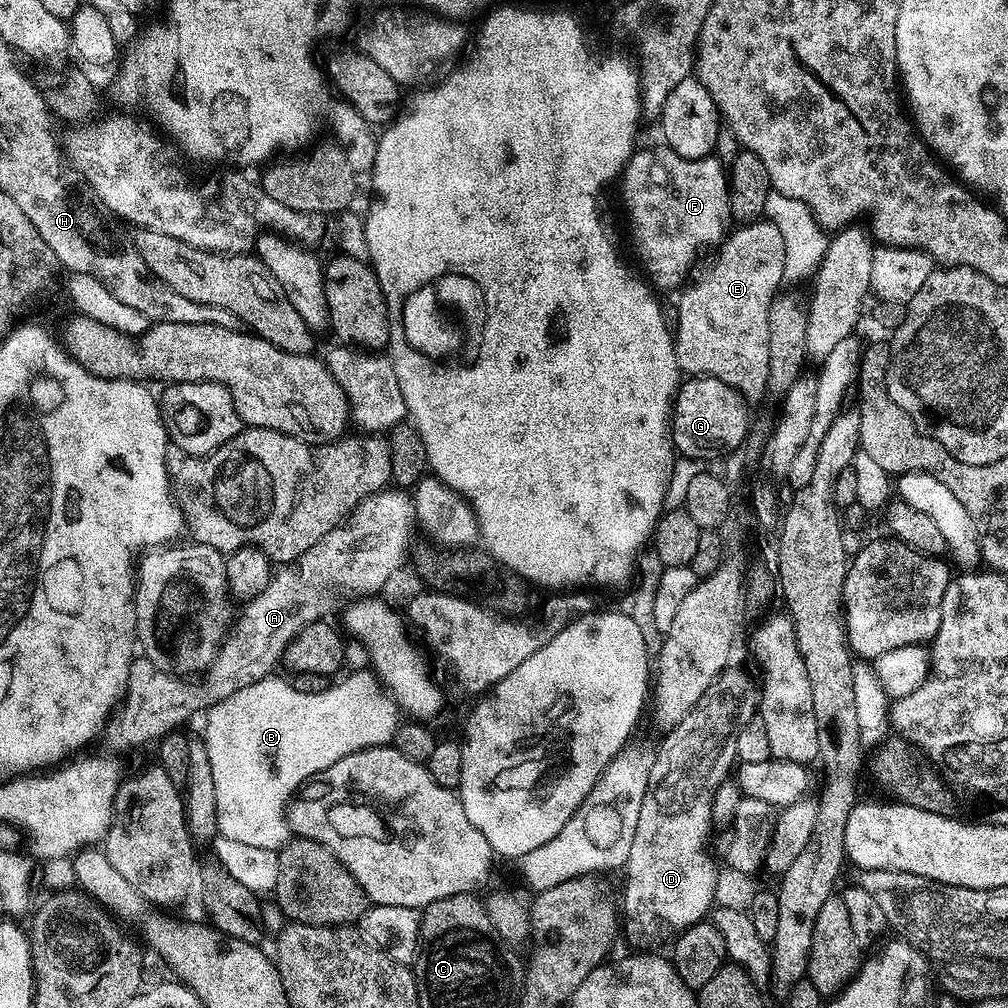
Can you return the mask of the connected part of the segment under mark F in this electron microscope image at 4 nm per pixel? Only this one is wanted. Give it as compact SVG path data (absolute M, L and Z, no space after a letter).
M663 150L656 156L656 172L668 180L656 180L652 184L652 156L648 152L637 151L628 159L624 167L624 200L632 204L632 213L628 216L628 224L632 227L632 240L636 243L636 252L648 271L647 279L660 288L679 289L685 283L684 275L688 267L696 260L700 248L719 245L725 239L730 225L729 173L725 165L715 155L703 156L697 160L682 158L677 152Z

